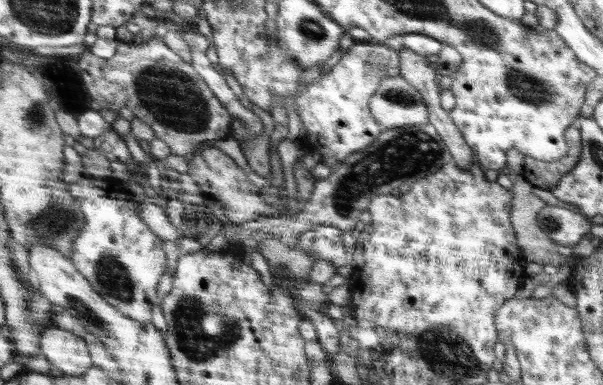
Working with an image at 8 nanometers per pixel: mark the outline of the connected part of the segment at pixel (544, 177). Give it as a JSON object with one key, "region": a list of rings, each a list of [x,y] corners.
{"region":[[[568,127],[566,144],[568,144],[567,154],[560,159],[540,161],[525,156],[520,175],[533,187],[542,187],[542,189],[547,190],[556,187],[557,182],[561,180],[561,176],[566,175],[580,159],[582,153],[580,129]]]}

